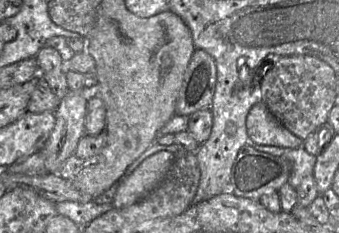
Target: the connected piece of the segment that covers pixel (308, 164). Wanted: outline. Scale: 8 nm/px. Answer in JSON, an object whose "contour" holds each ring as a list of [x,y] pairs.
{"contour":[[[252,142],[252,146],[261,152],[274,156],[281,156],[289,160],[292,164],[292,171],[289,183],[296,189],[302,179],[308,175],[313,175],[316,156],[308,153],[303,146],[297,148],[283,148],[278,146],[260,145]]]}

